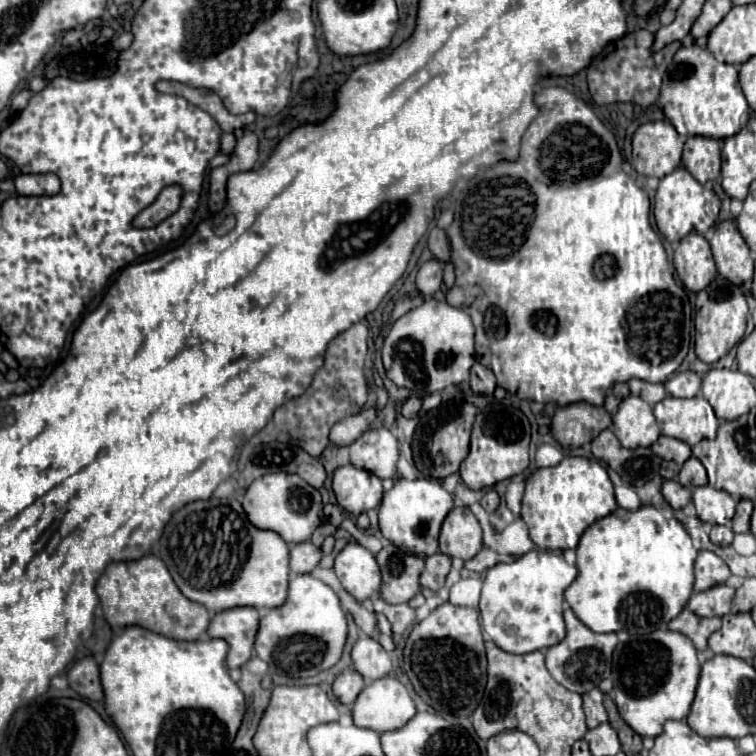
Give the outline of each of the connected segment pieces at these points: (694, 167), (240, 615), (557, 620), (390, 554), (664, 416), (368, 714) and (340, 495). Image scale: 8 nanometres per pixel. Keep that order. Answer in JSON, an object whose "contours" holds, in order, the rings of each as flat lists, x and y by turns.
{"contours":[[[687,137,687,153,683,149,685,169,699,181,707,183,719,177,721,173,721,141,711,137]],[[233,607,215,613,215,617,209,623,207,635,227,641,229,653,225,663,229,669,237,669,251,659,257,629,259,613,255,607]],[[529,551,517,557,511,563,497,563,495,567,485,571,483,591,481,591,481,623,489,637,495,641,497,647,509,653,529,653,543,647,551,647,565,637,565,623,563,623,563,591,571,585,577,577,575,562,566,561,563,551]],[[385,543,375,559,381,567,381,599,385,603,407,603,419,593,419,575,425,565,421,557]],[[701,395,691,399,665,397,655,405,655,419,661,433,697,445,701,439,713,439,717,431,717,417,713,407]],[[395,677,375,679,363,687,353,703,353,721,377,733,403,727,415,715,413,699]],[[343,465,333,473,333,491,337,503,353,515,379,507,383,497,381,479,353,465]]]}

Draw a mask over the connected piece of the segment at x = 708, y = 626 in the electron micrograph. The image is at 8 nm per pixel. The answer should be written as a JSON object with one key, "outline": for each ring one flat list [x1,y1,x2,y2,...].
{"outline":[[685,607,675,619,671,619,667,623,667,627,671,631,687,635,693,641,695,649,703,651,703,649,707,649,707,637,721,627,721,619,719,617,711,617,711,619,709,617,699,617]]}

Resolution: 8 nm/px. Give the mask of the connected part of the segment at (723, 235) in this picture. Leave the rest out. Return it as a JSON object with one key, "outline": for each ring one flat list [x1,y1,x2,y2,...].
{"outline":[[721,221,715,227,711,249,721,277,733,285,743,285,753,277,753,257,735,221]]}

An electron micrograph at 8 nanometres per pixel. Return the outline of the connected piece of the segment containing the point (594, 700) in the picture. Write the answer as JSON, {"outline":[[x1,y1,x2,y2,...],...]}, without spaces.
{"outline":[[597,687,583,693,583,709,587,715,587,727,597,727,601,723,607,723,607,711,603,707,603,695]]}

